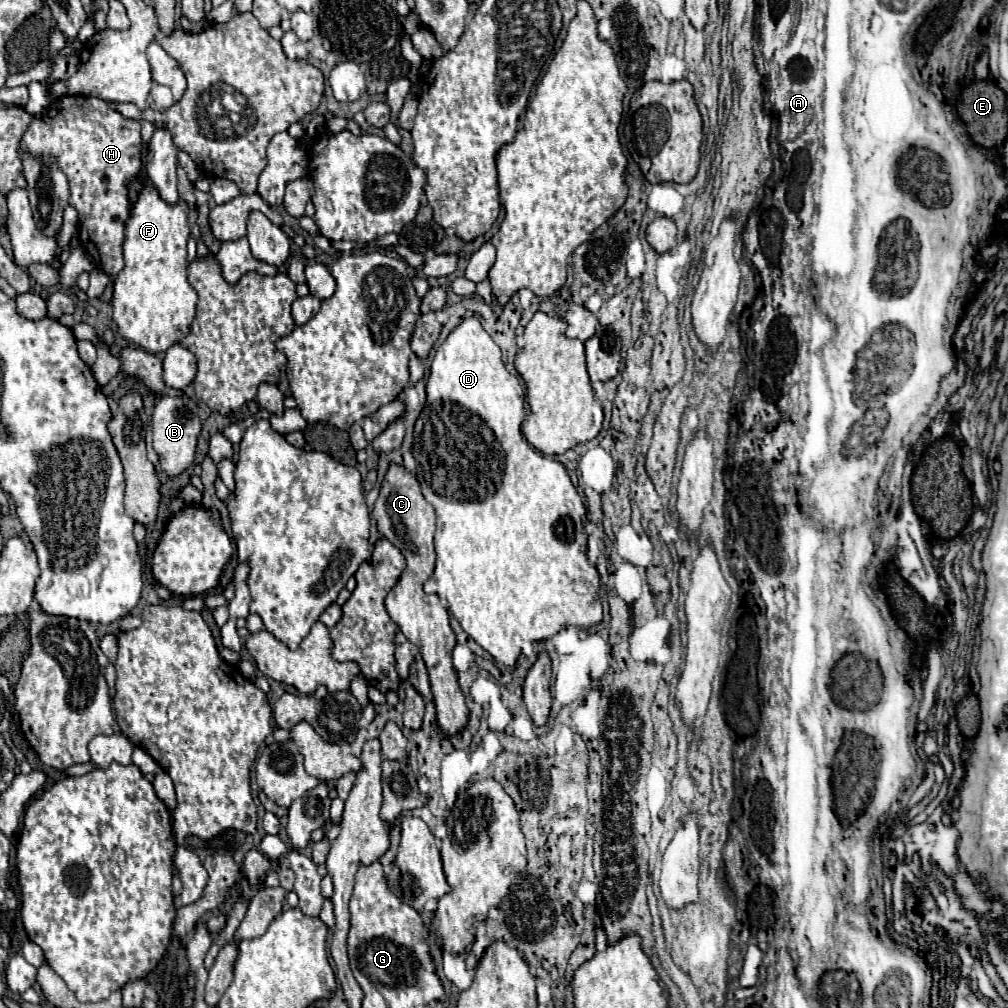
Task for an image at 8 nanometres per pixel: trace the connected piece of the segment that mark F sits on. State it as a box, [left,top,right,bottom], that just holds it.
[113,186,197,354]

